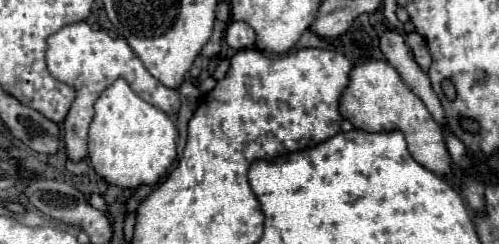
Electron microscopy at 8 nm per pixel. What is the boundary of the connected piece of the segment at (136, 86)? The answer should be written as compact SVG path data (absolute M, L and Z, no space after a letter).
M77 22L61 28L59 32L47 38L45 52L47 68L51 76L63 84L69 84L77 96L71 104L71 110L63 122L67 156L71 160L83 160L87 156L87 130L93 120L93 104L99 94L109 88L117 78L125 78L137 96L165 112L167 116L175 116L179 112L179 92L175 88L163 86L157 78L149 74L125 38L111 38L105 30L93 30L87 22Z

